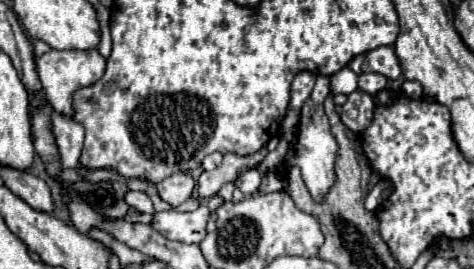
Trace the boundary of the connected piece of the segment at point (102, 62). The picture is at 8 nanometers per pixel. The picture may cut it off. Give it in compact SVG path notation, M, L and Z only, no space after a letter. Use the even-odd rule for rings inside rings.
M50 48L44 56L40 56L36 60L38 76L42 80L42 88L46 92L46 98L54 106L54 110L58 110L64 116L72 116L70 96L78 88L100 80L104 66L106 66L106 58L96 48L92 48L92 50L54 50L54 48Z

